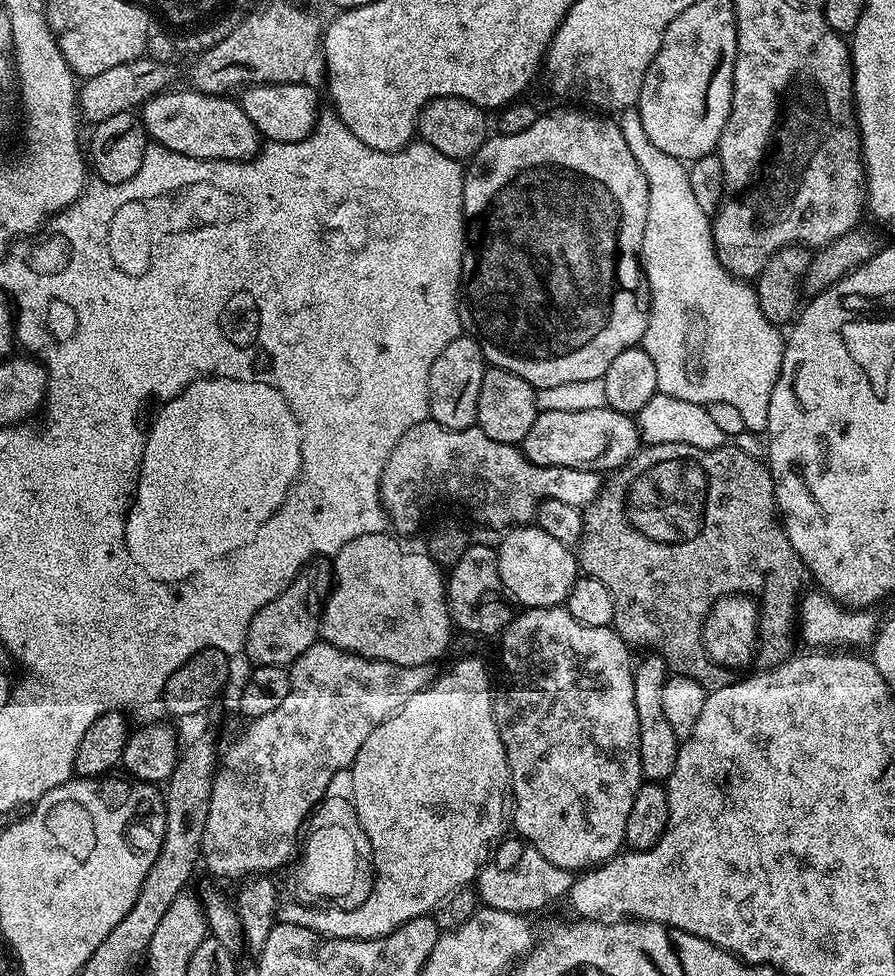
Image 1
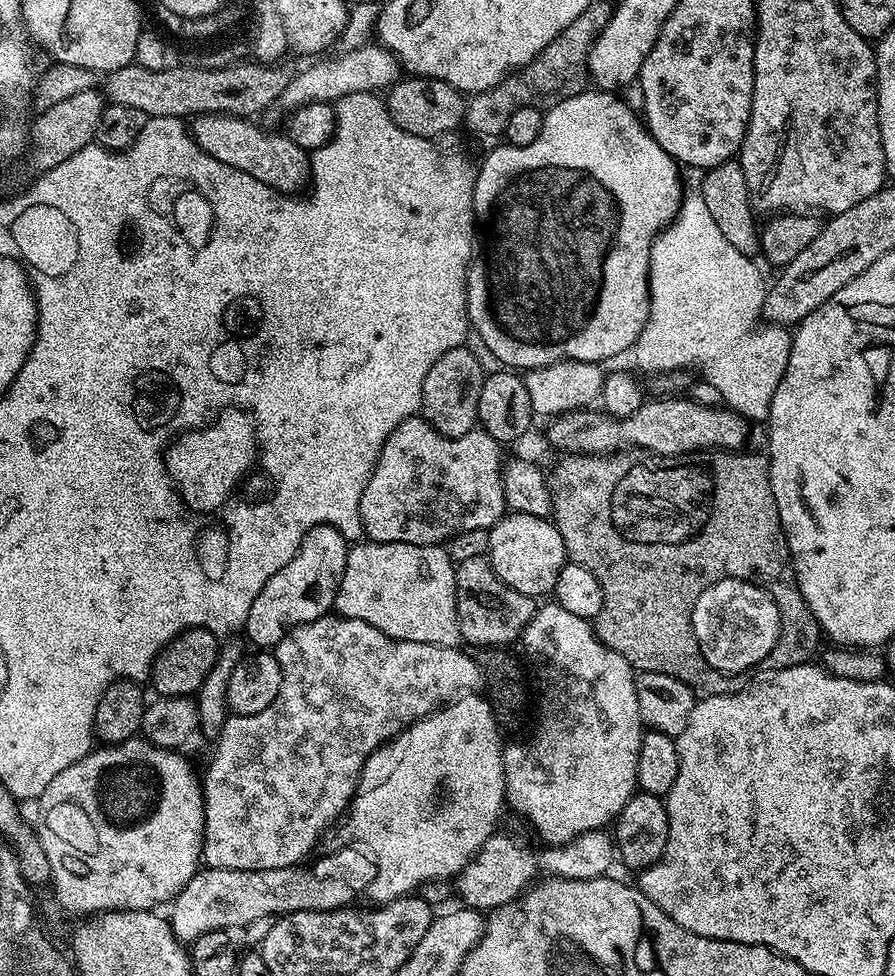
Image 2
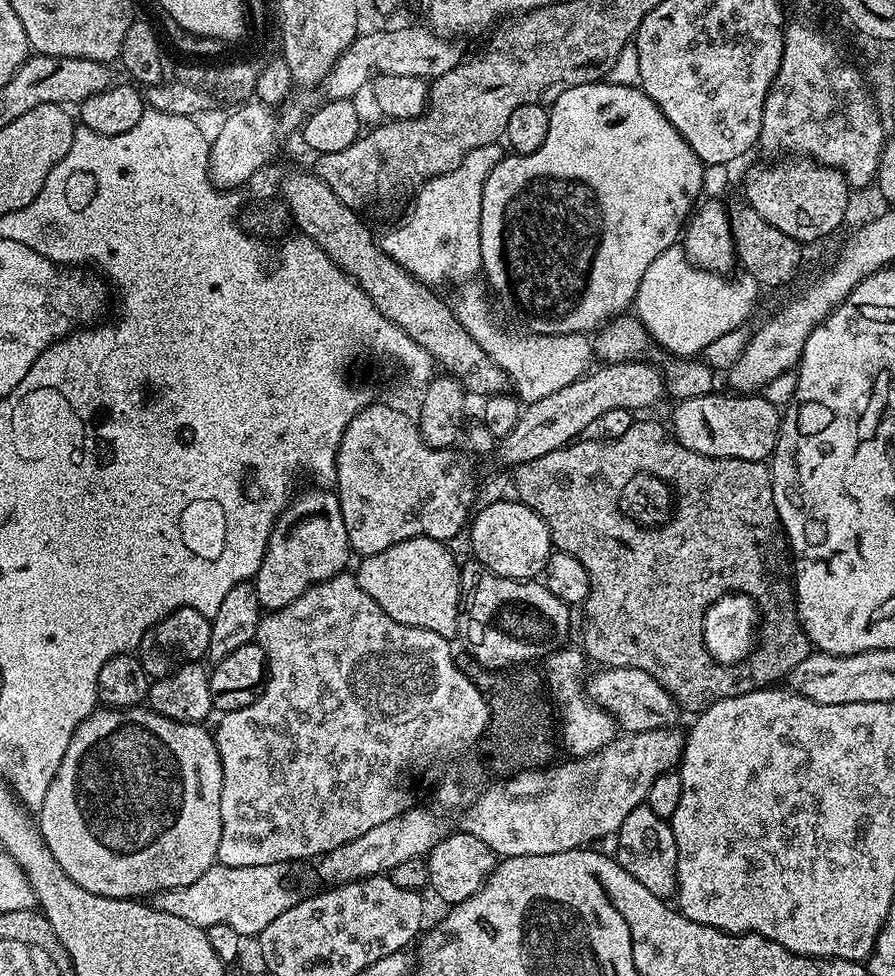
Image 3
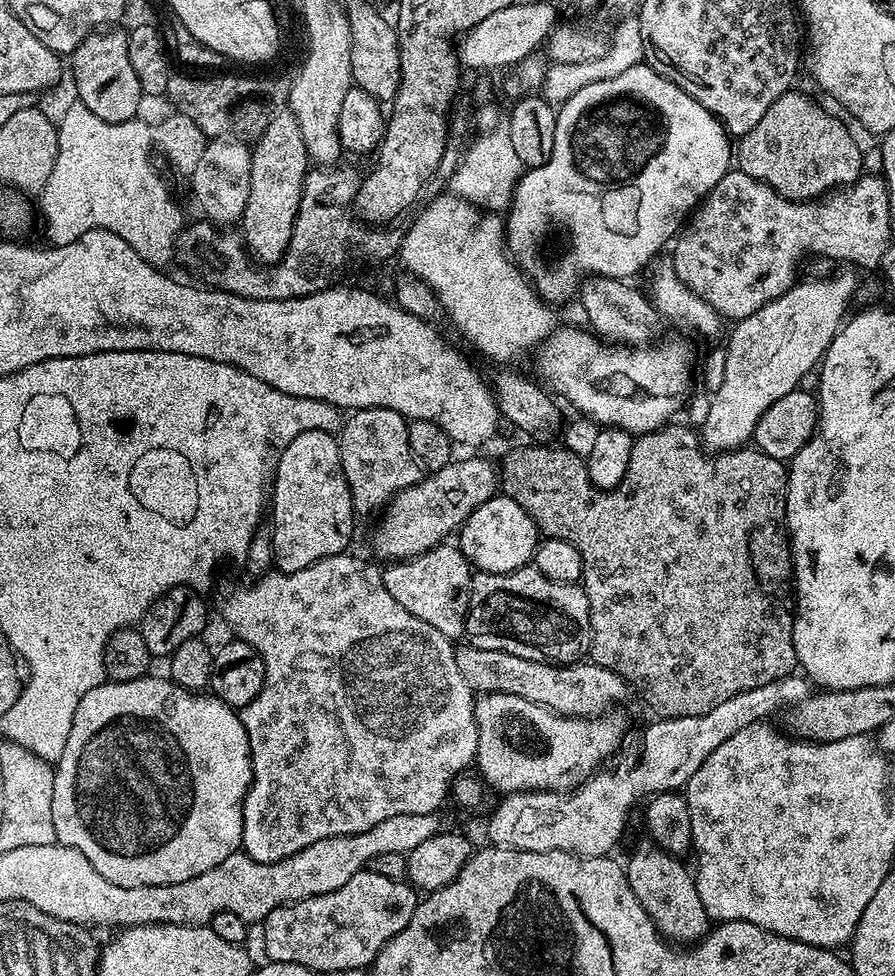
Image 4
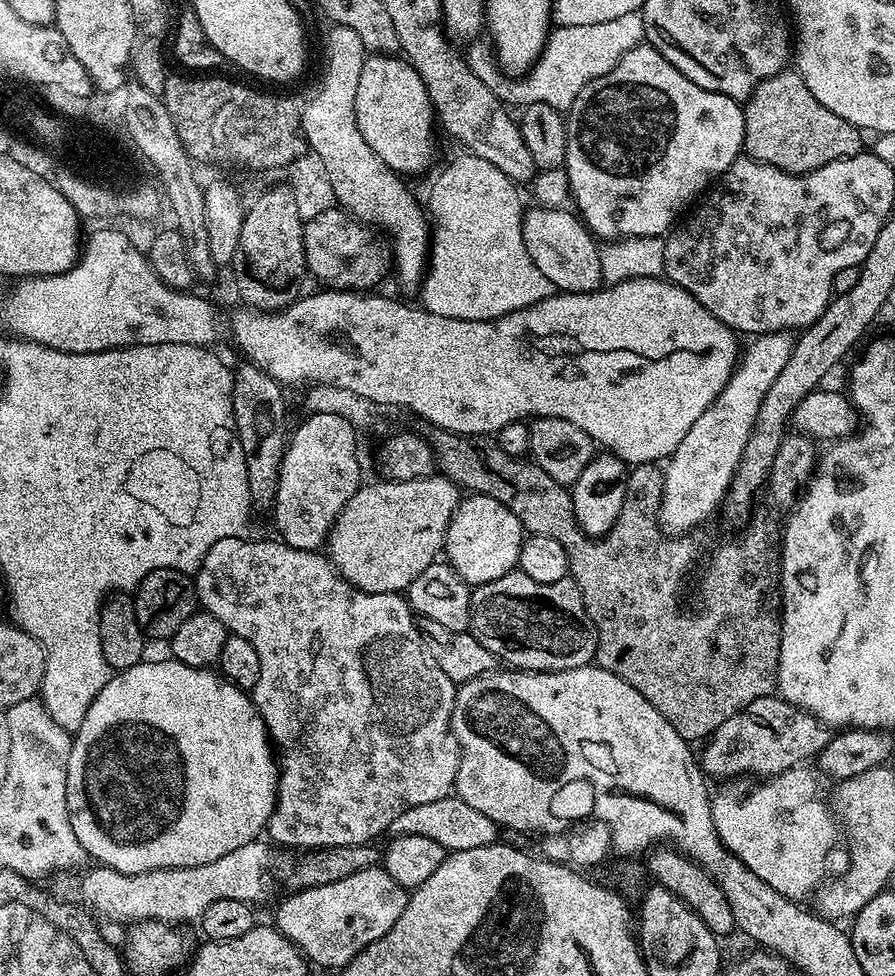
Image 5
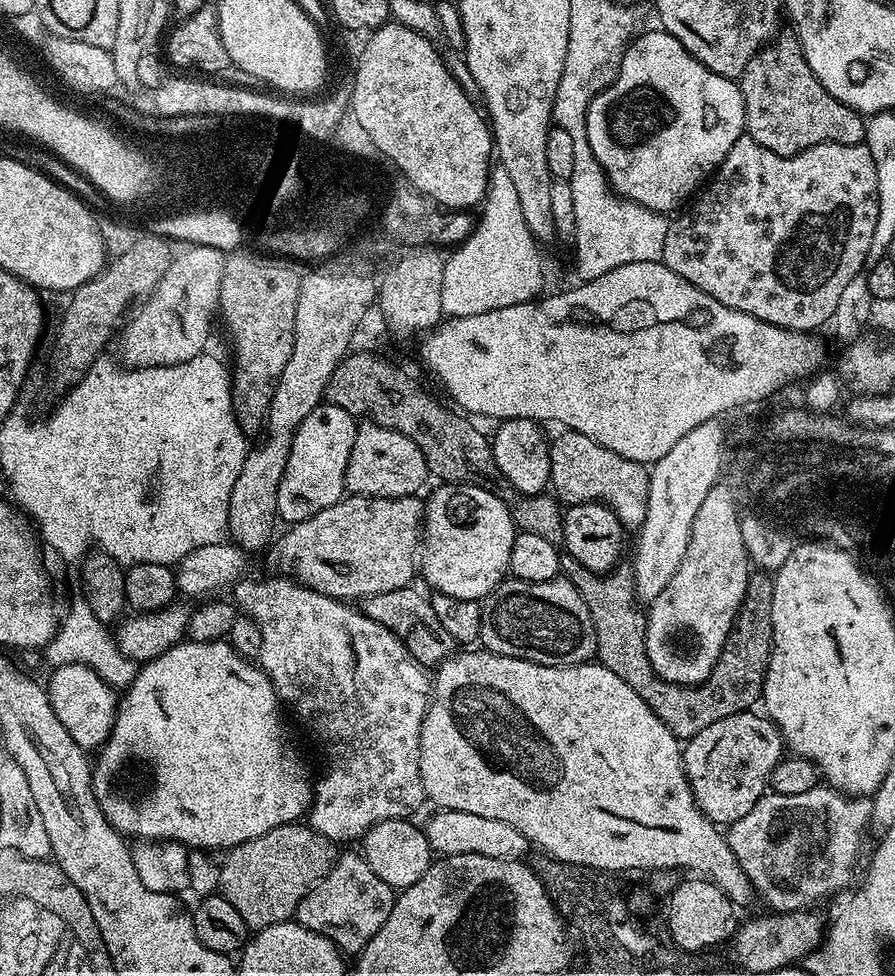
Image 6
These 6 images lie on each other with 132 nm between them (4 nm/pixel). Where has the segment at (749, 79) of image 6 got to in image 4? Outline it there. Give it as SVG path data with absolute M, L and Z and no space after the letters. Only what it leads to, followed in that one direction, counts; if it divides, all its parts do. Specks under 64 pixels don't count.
M797 90L781 94L762 114L758 126L739 137L734 160L739 171L773 188L788 200L814 200L837 188L855 184L866 168L866 156L840 120L823 112Z

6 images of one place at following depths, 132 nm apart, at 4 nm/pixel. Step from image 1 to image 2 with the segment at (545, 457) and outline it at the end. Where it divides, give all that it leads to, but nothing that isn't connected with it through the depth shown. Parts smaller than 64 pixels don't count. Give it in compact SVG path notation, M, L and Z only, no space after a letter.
M689 398L649 399L634 414L626 418L609 416L603 410L577 410L564 412L555 417L548 428L548 440L560 451L560 454L607 454L613 450L643 448L645 452L653 452L659 456L684 456L687 452L702 452L705 450L740 450L748 440L749 421L733 412L727 406L708 407L700 405Z

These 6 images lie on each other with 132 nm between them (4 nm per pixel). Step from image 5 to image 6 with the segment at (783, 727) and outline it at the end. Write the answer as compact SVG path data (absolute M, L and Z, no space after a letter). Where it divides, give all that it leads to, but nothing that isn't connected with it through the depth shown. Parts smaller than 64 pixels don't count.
M756 710L730 714L730 718L718 718L706 730L698 730L698 734L691 736L683 745L684 773L692 794L696 799L696 805L717 826L727 826L738 822L738 818L746 818L750 810L765 795L769 787L774 766L778 766L780 760L785 759L786 745L784 735L778 730L778 726L767 715Z

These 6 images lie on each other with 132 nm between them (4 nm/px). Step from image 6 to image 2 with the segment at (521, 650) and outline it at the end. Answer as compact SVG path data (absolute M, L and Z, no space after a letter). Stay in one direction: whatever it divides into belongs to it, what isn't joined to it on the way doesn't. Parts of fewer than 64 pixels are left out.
M483 555L468 556L464 561L456 564L456 613L458 614L458 626L463 643L468 646L508 646L519 641L524 633L525 626L530 622L534 611L533 597L526 594L518 594L506 582L496 577L496 571L488 563Z

